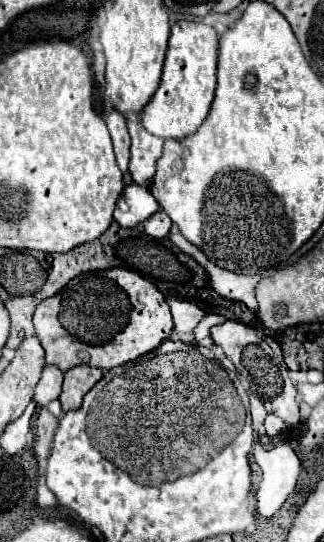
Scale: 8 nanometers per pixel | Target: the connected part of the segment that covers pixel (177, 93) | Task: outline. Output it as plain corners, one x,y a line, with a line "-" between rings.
177,21
171,27
161,85
155,91
155,97
149,101
147,109
141,113
141,123
149,133
161,139
185,139
201,127
215,97
217,57
219,35
213,27
193,21

